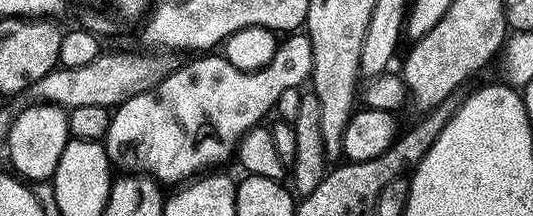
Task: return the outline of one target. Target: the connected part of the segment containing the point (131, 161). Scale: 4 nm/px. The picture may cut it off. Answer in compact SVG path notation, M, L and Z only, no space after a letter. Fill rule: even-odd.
M302 32L287 35L283 43L275 49L272 60L267 66L255 70L242 70L234 66L224 56L194 56L191 62L183 61L158 86L132 96L113 111L110 127L104 139L107 156L115 167L123 166L126 172L145 172L159 183L178 182L189 179L205 171L206 165L214 168L217 162L232 158L232 151L241 139L269 112L278 100L290 89L304 83L311 77L313 58L312 44Z

